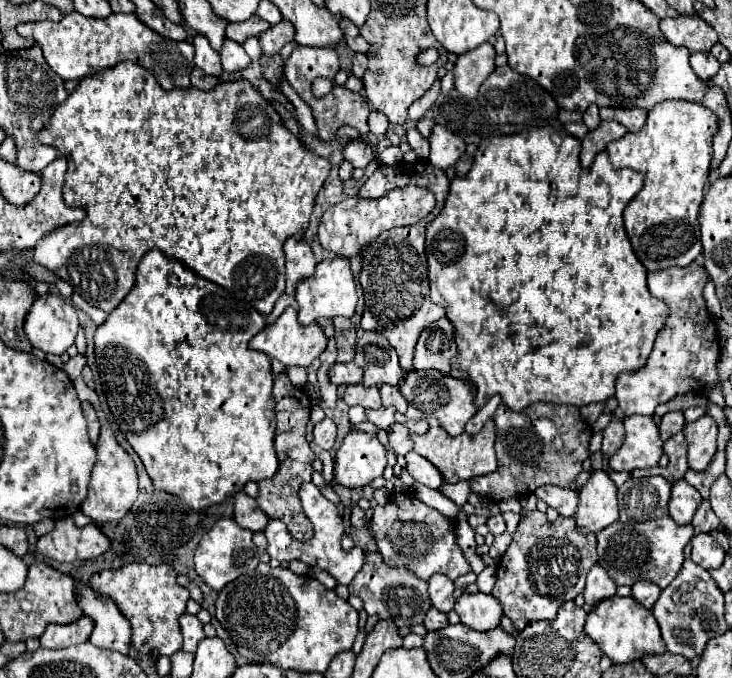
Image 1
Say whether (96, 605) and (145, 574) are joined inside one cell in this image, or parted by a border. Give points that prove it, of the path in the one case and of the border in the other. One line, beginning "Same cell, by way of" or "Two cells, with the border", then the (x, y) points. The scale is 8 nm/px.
Two cells, with the border (88, 584), (94, 592), (110, 597), (123, 614), (123, 617), (129, 621), (132, 629), (132, 646)

